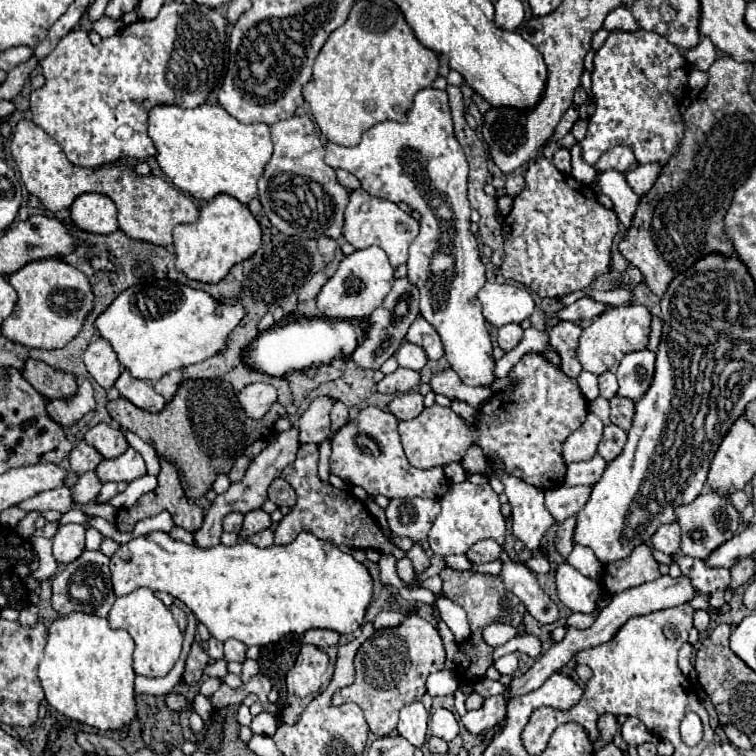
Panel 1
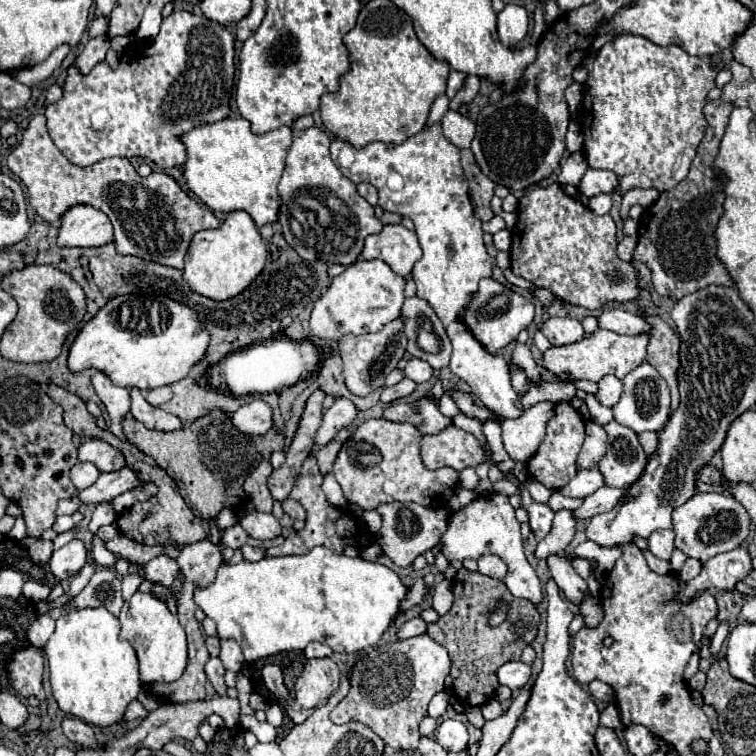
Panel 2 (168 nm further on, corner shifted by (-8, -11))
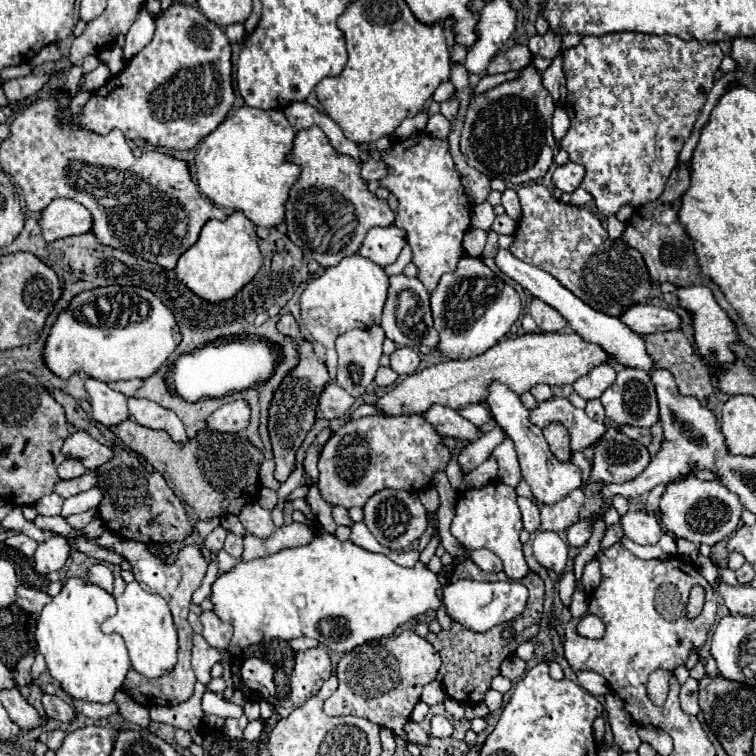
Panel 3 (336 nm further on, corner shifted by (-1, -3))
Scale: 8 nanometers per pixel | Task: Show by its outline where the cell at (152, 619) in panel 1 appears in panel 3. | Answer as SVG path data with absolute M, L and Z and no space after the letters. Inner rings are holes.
M136 581L126 585L126 591L116 599L118 613L102 623L104 633L120 633L132 661L132 669L144 677L160 677L176 665L176 627L172 623L168 603L156 595L146 593Z

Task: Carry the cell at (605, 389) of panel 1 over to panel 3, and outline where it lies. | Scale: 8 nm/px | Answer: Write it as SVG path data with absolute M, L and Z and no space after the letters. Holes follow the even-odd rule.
M602 363L598 367L590 369L572 387L584 399L598 399L614 383L614 379L616 379L616 371L608 363Z

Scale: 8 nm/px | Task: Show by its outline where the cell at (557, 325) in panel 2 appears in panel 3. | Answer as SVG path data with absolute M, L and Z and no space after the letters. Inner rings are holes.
M532 297L532 301L530 301L530 315L536 321L536 325L548 333L560 331L566 325L564 317L556 309L552 309L550 305L546 305L544 301L540 301L536 297Z

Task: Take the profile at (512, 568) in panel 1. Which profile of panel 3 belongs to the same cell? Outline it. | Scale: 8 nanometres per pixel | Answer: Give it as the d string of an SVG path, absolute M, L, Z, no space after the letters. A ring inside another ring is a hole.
M492 481L480 489L466 489L458 493L456 515L452 519L452 535L464 545L464 549L480 549L486 547L496 553L504 563L504 573L510 579L522 579L528 573L528 565L524 561L520 531L522 531L522 515L516 503L516 489L502 481Z

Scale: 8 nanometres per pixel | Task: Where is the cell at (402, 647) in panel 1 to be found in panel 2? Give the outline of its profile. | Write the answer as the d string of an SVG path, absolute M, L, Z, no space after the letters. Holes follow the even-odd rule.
M427 633L371 647L353 667L349 695L331 711L331 721L337 725L361 721L371 727L385 745L395 751L413 753L419 745L419 721L427 715L427 705L435 693L445 689L451 661L447 649L433 641Z

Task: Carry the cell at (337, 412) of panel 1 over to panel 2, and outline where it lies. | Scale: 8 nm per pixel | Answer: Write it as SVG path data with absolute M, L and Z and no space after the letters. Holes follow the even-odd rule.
M341 429L339 433L337 433L337 437L327 445L327 447L323 447L323 449L319 449L317 451L317 463L319 463L319 469L323 471L323 473L329 473L331 471L331 467L333 467L333 463L335 463L335 459L337 459L337 453L339 453L339 449L341 449L341 445L345 443L345 439L351 435L351 431L349 429Z

